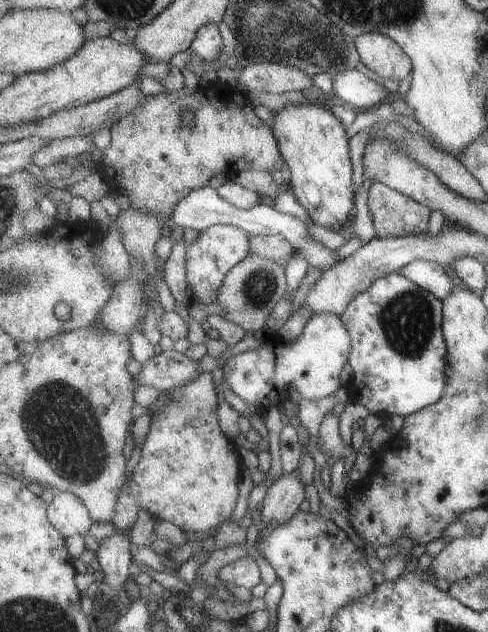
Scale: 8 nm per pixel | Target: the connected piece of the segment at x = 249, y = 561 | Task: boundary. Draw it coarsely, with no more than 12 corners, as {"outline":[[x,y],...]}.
{"outline":[[251,556],[224,565],[220,580],[253,589],[261,583],[261,567]]}

